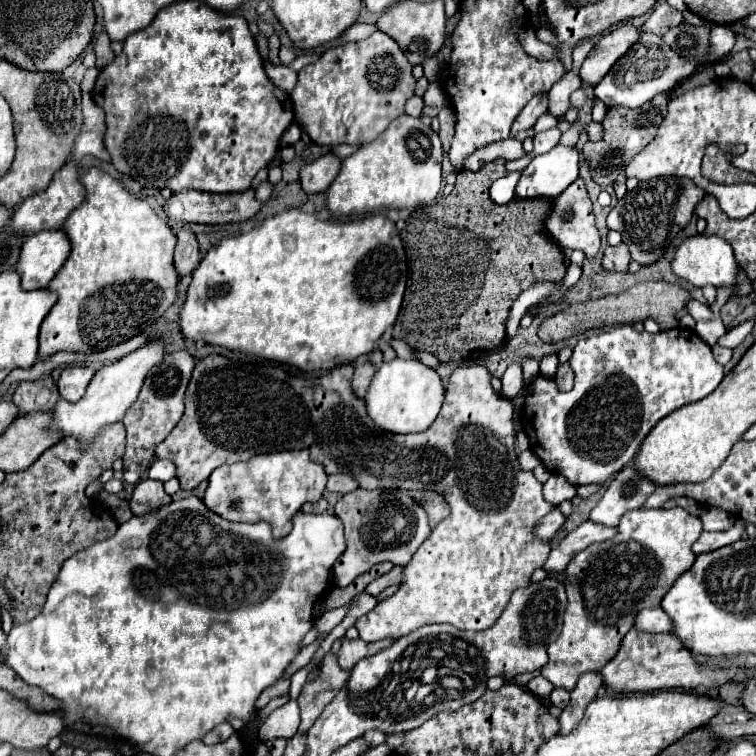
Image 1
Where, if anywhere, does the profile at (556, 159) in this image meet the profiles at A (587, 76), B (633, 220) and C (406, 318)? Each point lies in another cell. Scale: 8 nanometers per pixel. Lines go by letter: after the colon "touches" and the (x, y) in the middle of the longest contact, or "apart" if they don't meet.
A: apart
B: apart
C: touches (534, 198)

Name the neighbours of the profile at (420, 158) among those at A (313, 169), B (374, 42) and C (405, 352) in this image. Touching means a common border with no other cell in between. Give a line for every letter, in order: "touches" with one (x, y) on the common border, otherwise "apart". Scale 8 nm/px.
A: touches (336, 176)
B: touches (383, 130)
C: apart

